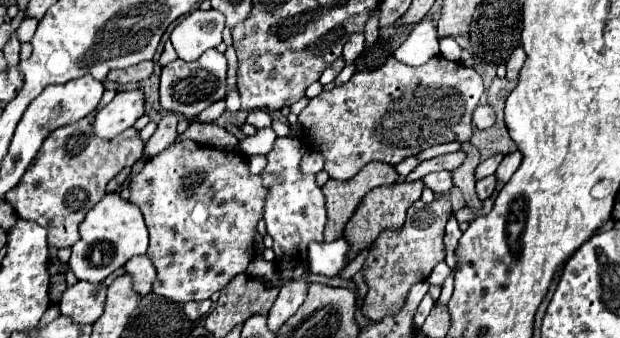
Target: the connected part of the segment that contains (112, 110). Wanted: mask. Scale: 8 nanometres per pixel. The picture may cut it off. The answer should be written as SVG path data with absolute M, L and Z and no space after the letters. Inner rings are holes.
M142 90L118 92L114 100L104 106L94 118L94 134L98 138L116 138L120 132L130 128L144 114Z

